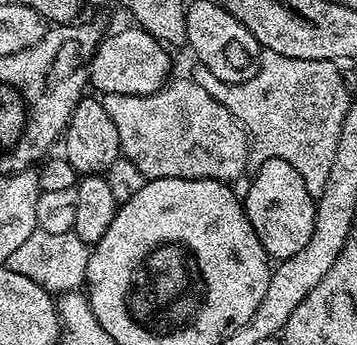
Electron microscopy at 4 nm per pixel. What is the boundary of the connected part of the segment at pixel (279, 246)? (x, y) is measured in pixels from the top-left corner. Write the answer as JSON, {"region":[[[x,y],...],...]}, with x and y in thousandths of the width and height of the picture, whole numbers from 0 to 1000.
{"region":[[[751,458],[731,481],[714,484],[706,530],[695,554],[678,562],[683,612],[734,707],[754,751],[793,754],[835,742],[857,719],[868,684],[880,684],[880,626],[885,623],[885,574],[846,533],[835,487],[801,475],[801,464]]]}

